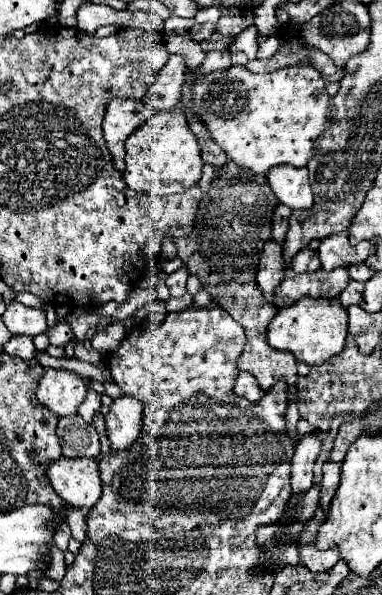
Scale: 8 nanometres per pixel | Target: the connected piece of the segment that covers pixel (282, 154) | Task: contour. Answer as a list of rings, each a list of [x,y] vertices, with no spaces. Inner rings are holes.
[[[290,65],[266,75],[254,75],[244,67],[230,67],[224,71],[198,75],[192,87],[190,111],[208,127],[210,137],[238,169],[260,175],[282,163],[306,167],[306,161],[314,155],[316,137],[330,125],[330,97],[324,89],[326,83],[312,65]]]

